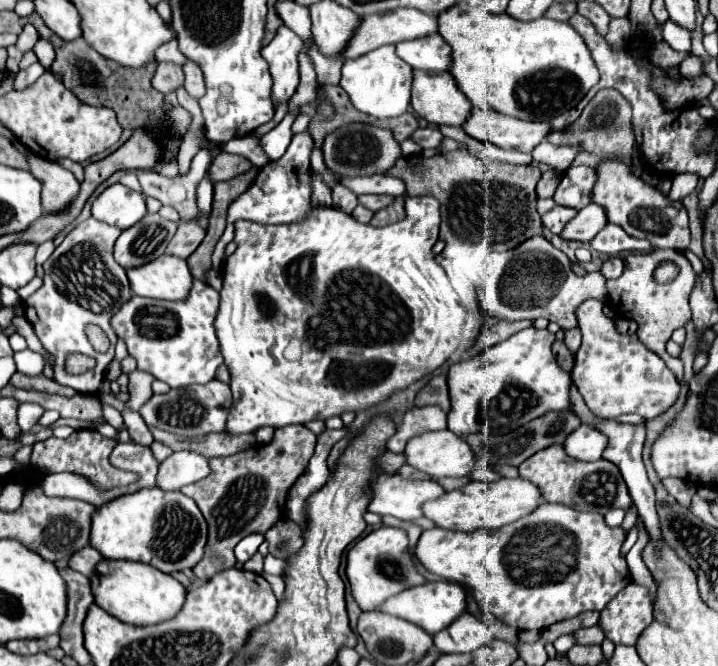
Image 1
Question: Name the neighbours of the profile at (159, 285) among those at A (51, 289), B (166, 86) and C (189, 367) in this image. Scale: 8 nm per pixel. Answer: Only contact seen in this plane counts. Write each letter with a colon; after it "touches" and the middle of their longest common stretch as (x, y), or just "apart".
A: touches (129, 282)
B: apart
C: touches (167, 299)

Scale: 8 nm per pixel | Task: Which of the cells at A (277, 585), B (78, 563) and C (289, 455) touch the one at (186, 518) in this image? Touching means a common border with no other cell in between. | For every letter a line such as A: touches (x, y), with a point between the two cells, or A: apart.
A: apart
B: touches (97, 550)
C: touches (205, 521)

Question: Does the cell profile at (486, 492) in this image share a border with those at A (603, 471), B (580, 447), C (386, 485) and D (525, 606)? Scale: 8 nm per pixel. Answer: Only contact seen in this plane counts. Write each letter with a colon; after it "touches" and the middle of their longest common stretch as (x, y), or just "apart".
A: touches (533, 484)
B: apart
C: touches (428, 501)
D: touches (489, 529)

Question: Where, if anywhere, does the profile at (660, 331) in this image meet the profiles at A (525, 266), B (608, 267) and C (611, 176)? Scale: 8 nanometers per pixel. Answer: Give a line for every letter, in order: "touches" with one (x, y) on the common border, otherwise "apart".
A: touches (606, 289)
B: touches (622, 271)
C: touches (669, 248)

